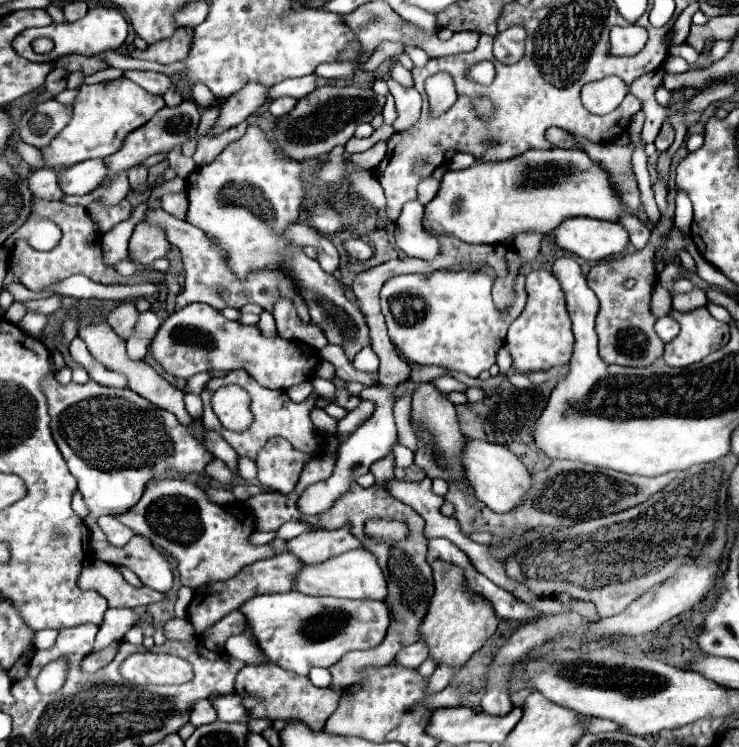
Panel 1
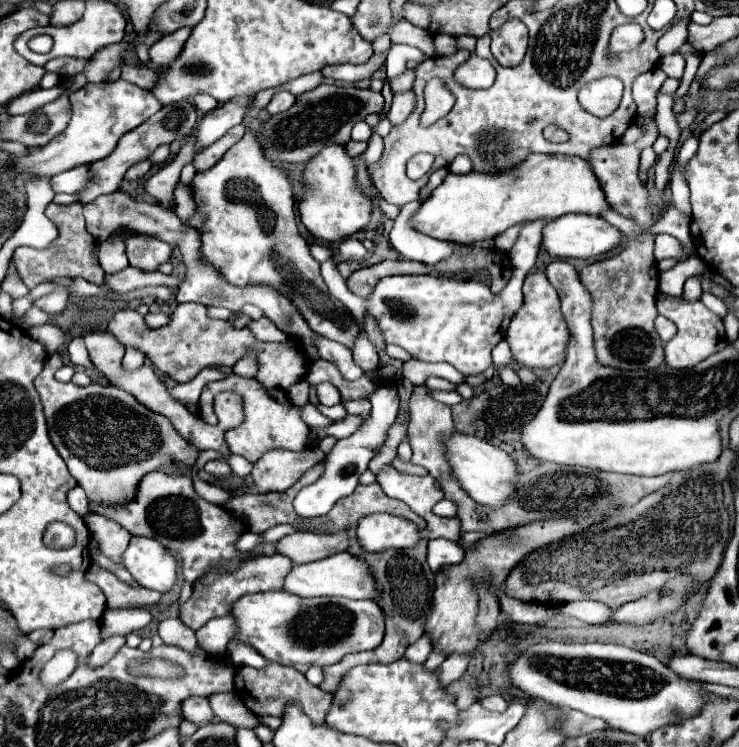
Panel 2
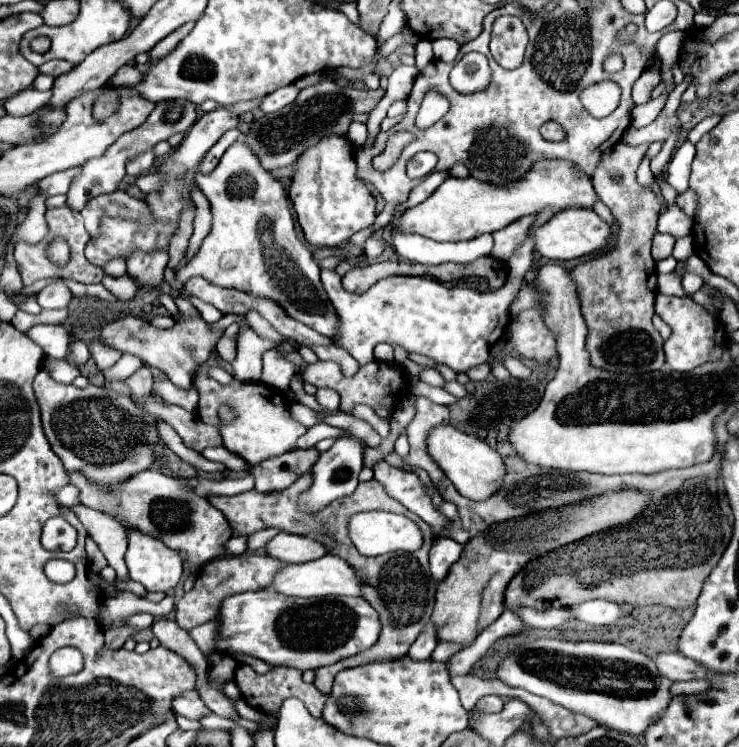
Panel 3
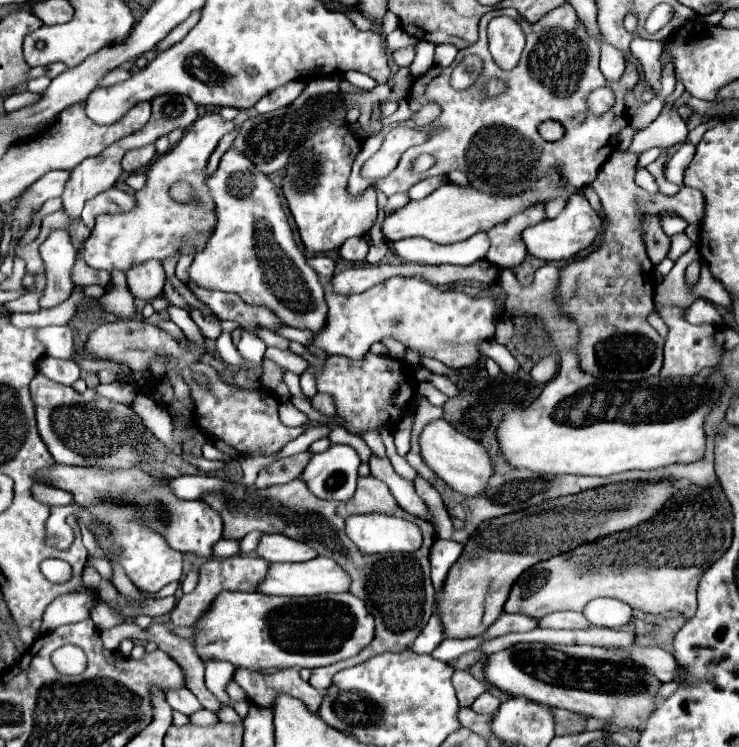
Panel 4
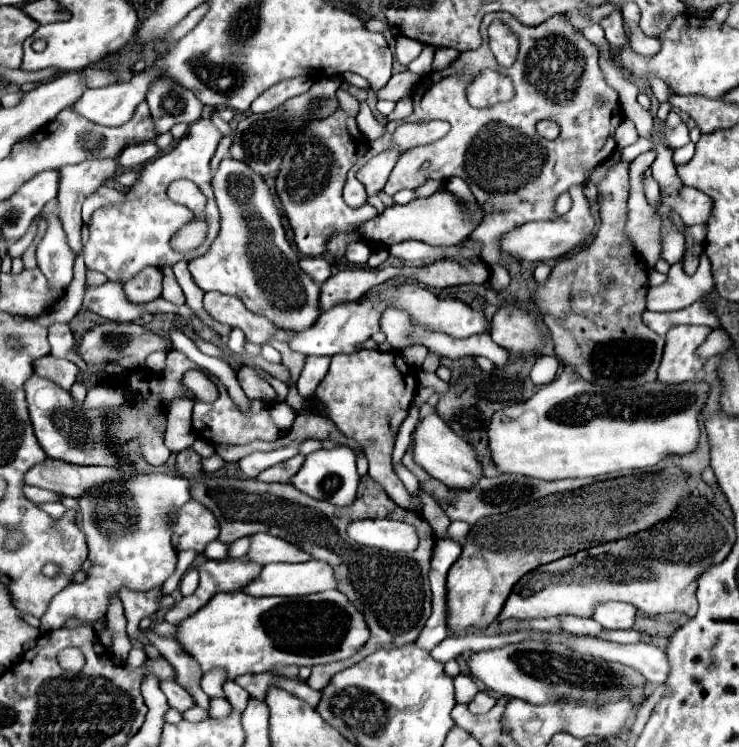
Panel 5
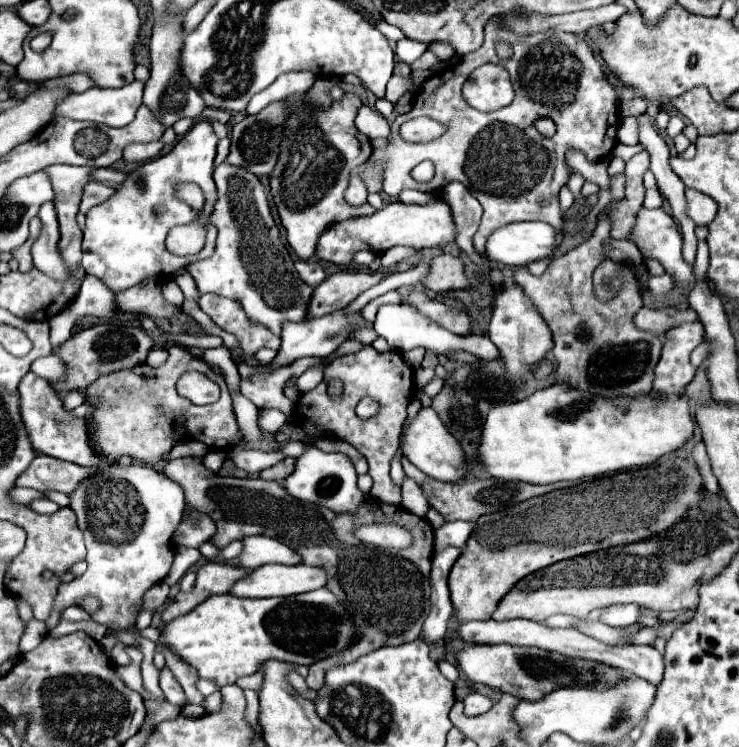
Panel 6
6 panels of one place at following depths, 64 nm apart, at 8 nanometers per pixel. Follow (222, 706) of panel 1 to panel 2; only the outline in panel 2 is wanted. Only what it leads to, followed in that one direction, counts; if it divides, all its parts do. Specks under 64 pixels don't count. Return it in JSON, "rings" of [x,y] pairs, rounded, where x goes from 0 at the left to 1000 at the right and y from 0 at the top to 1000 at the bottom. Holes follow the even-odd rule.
{"rings":[[[322,926],[284,932],[284,945],[287,945],[292,961],[298,961],[300,967],[309,967],[309,969],[325,972],[325,975],[338,975],[338,977],[352,972],[352,964],[330,945]]]}

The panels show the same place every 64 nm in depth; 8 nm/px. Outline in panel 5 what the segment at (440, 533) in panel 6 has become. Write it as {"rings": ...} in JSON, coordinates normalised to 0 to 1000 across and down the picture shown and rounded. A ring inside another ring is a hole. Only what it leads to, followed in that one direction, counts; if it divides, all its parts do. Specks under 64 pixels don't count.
{"rings":[[[613,697],[606,707],[606,720],[610,720],[621,727],[627,728],[628,720],[633,716],[636,711],[636,704],[627,697]],[[621,719],[624,720],[622,723]]]}

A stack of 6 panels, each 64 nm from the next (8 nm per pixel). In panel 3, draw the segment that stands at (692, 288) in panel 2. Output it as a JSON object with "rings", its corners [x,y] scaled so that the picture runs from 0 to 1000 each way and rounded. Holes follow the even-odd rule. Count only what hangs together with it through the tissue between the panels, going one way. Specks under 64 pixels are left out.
{"rings":[[[928,367],[926,375],[923,375],[923,383],[926,383],[926,388],[928,388],[931,396],[936,396],[939,391],[945,391],[950,386],[950,380],[953,380],[953,375],[945,367]]]}

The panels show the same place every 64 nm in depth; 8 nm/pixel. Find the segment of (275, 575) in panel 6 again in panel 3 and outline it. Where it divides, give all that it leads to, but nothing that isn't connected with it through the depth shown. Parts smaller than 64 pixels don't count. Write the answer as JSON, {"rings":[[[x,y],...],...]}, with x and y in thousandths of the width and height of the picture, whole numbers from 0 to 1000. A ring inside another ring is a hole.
{"rings":[[[444,742],[422,752],[411,755],[387,755],[368,782],[368,787],[387,798],[406,798],[406,801],[422,801],[422,798],[487,798],[490,795],[490,779],[482,771],[479,760],[460,744]]]}

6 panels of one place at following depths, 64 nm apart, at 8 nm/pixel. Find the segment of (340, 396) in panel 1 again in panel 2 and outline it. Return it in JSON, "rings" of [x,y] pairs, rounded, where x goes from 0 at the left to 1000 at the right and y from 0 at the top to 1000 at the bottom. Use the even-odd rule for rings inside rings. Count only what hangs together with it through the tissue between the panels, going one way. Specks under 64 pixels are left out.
{"rings":[[[497,534],[472,537],[463,541],[470,550],[470,554],[490,557],[493,562],[497,562],[501,558],[502,541]]]}

